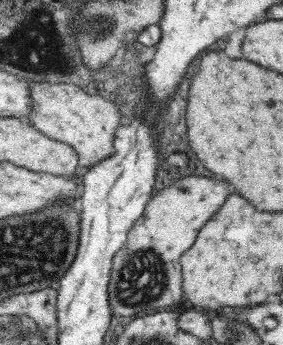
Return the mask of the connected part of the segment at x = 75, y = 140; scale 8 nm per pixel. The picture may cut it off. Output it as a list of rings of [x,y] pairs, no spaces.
[[[31,83],[30,90],[30,96],[34,105],[36,105],[34,112],[30,115],[31,124],[43,135],[70,145],[77,152],[79,166],[93,167],[116,152],[114,139],[118,127],[123,124],[123,117],[121,117],[117,104],[113,101],[107,100],[99,94],[85,92],[79,86],[73,84]]]

